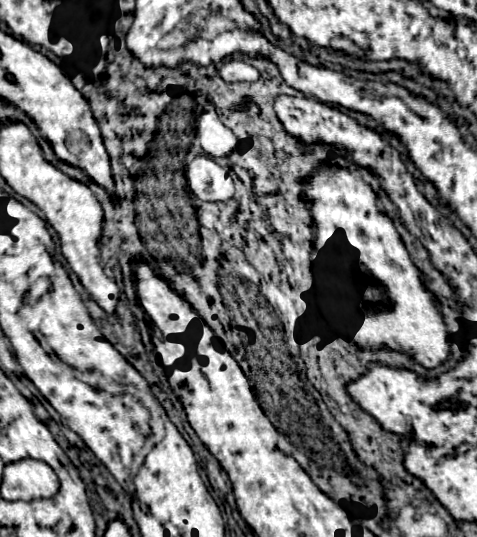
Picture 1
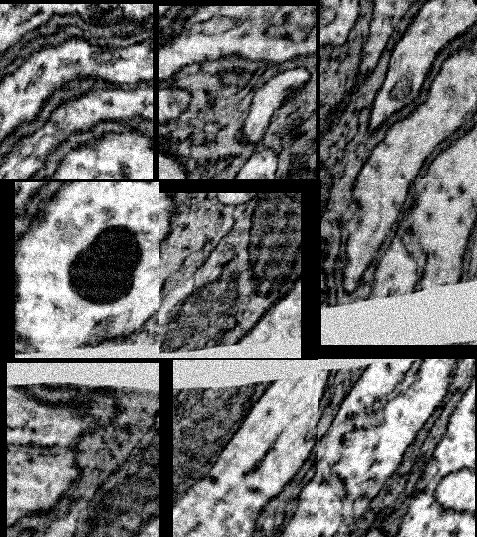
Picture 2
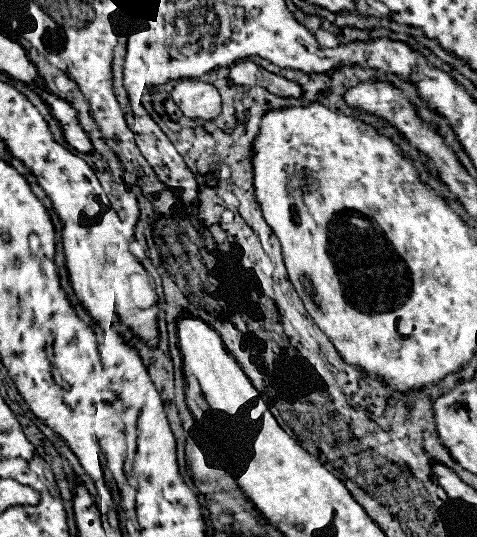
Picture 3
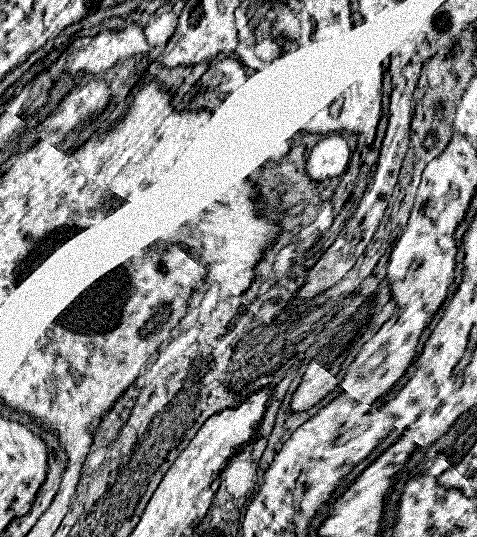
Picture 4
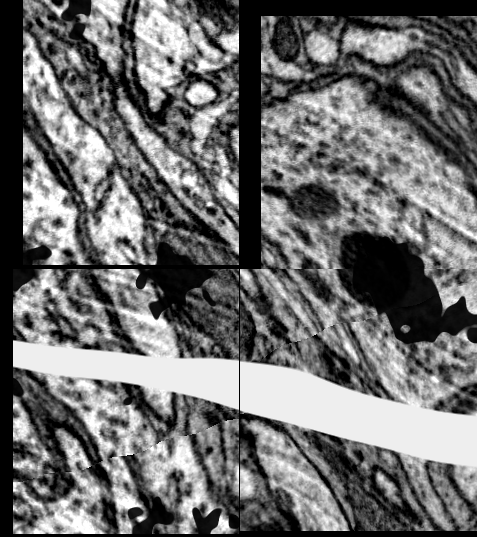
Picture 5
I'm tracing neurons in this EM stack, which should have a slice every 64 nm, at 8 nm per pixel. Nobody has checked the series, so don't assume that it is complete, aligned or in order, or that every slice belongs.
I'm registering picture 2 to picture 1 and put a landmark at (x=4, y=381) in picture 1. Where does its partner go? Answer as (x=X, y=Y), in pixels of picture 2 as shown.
(x=465, y=402)

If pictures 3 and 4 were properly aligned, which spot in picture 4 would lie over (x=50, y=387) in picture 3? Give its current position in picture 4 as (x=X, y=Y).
(x=468, y=374)

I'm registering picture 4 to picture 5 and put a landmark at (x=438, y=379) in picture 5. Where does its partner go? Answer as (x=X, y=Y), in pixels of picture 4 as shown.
(x=48, y=410)

